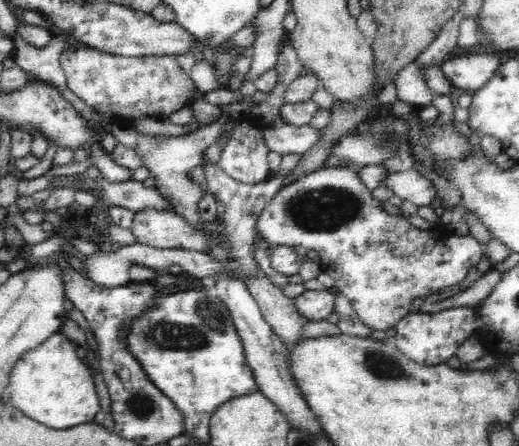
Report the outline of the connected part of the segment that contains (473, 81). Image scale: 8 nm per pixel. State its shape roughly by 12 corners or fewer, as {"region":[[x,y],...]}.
{"region":[[467,53],[440,67],[460,92],[472,93],[497,73],[495,53]]}

